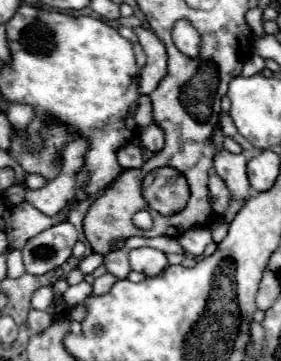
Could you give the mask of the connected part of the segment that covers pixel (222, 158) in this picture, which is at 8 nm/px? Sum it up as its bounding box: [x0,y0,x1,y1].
[214,148,252,198]

